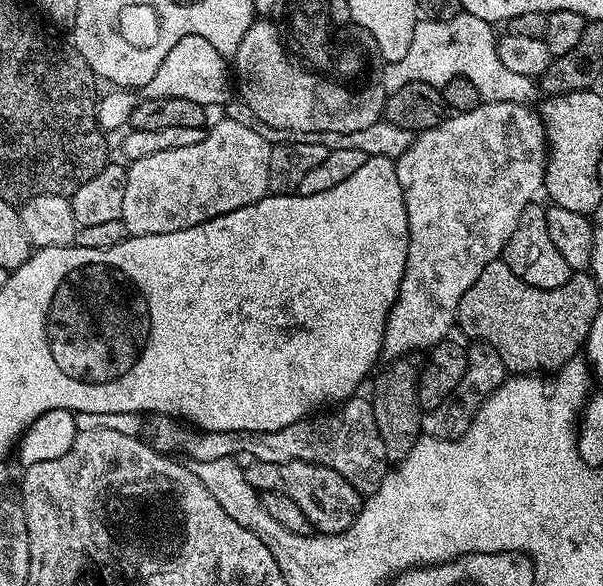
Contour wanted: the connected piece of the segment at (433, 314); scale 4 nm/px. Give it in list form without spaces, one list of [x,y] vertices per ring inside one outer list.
[[[487,101],[466,113],[453,113],[446,116],[445,121],[439,123],[439,127],[431,127],[427,131],[416,134],[411,147],[407,151],[403,151],[401,157],[396,158],[399,187],[403,187],[403,203],[407,207],[409,250],[407,251],[407,263],[403,271],[403,283],[399,287],[399,295],[389,312],[387,327],[383,335],[381,352],[386,358],[400,359],[407,357],[416,354],[416,349],[428,351],[433,346],[439,344],[440,341],[446,340],[452,334],[449,332],[454,332],[459,299],[463,299],[467,287],[471,287],[471,283],[475,283],[475,279],[479,279],[479,274],[482,273],[483,267],[487,267],[487,263],[498,260],[504,254],[507,239],[511,239],[511,235],[515,231],[523,211],[527,206],[534,204],[536,197],[533,196],[537,192],[539,194],[542,192],[545,183],[545,159],[547,156],[545,125],[541,121],[540,116],[534,110],[532,113],[531,110],[532,108],[529,105]]]

